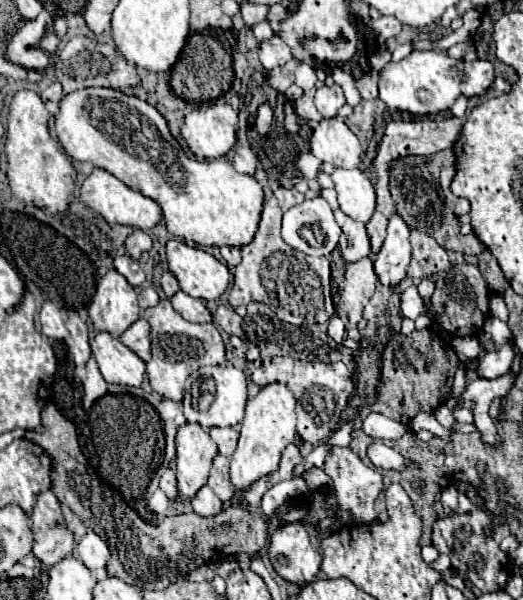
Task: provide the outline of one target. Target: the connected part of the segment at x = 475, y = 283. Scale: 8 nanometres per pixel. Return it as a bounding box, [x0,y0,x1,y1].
[430,261,490,337]

